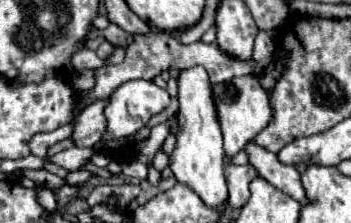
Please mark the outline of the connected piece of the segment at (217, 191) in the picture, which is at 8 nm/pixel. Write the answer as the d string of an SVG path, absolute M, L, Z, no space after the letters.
M193 66L179 72L177 86L179 86L177 90L179 132L177 132L177 148L169 156L171 170L177 182L183 182L189 188L193 188L207 206L219 206L223 200L227 200L227 184L223 176L225 150L223 150L219 116L213 100L213 84L203 66Z

